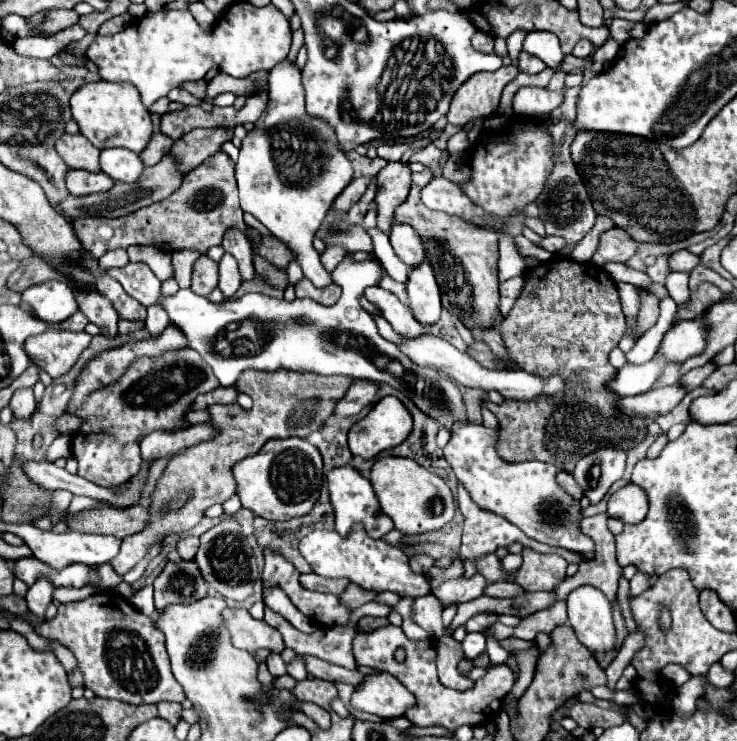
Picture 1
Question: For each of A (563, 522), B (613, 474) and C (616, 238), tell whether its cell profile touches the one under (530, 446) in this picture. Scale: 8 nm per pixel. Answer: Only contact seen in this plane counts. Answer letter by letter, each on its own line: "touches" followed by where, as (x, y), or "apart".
A: touches (520, 461)
B: touches (596, 449)
C: touches (596, 264)

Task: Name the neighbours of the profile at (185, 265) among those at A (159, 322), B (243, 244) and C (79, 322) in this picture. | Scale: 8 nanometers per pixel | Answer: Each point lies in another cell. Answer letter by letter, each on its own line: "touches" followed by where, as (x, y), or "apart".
A: apart
B: apart
C: apart

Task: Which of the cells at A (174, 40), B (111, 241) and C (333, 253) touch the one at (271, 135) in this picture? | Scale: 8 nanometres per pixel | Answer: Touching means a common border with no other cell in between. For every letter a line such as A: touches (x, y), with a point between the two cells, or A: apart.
A: touches (277, 64)
B: touches (237, 188)
C: touches (323, 266)

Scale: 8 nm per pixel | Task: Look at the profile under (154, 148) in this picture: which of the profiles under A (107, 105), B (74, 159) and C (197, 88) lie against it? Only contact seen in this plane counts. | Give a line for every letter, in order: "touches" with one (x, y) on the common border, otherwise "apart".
A: touches (147, 144)
B: apart
C: apart

